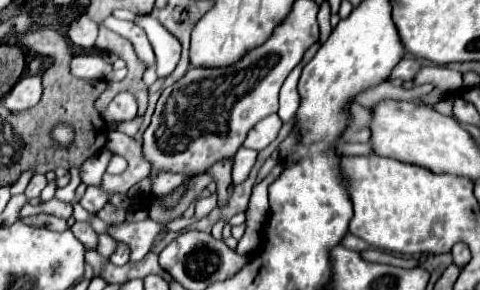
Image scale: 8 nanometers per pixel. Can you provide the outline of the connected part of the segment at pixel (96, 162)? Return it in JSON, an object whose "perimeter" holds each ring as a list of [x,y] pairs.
{"perimeter":[[[97,152],[95,156],[91,156],[89,160],[83,162],[81,166],[81,180],[83,184],[87,186],[101,186],[101,178],[107,170],[107,164],[111,160],[111,154],[109,152]]]}

